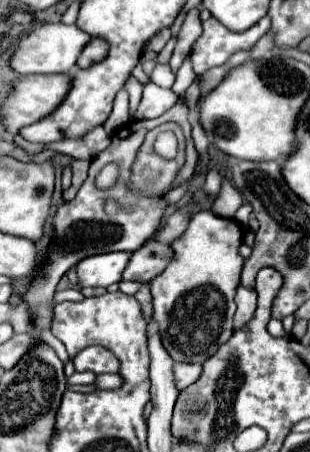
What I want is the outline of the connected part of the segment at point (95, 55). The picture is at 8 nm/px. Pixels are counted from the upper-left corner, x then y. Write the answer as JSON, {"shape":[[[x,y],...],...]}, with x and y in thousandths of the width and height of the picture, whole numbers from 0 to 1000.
{"shape":[[[290,84],[284,102],[271,102],[271,111],[258,115],[258,128],[252,128],[245,146],[252,146],[252,150],[284,150],[290,142],[329,133],[329,128],[342,124],[342,115],[348,115],[348,97],[342,97],[335,88],[323,88],[323,84]]]}

